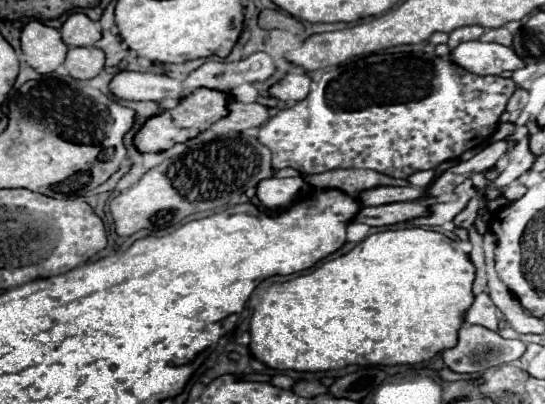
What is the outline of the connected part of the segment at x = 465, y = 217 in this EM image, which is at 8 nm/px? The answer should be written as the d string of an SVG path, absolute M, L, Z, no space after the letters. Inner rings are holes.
M478 192L470 202L468 202L468 206L454 218L454 226L460 226L460 228L472 228L474 226L474 222L476 222L476 218L478 218L478 210L480 210L480 200L482 200L484 196L482 196L482 192Z

